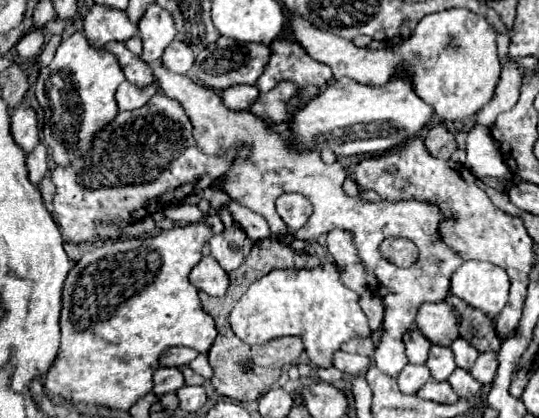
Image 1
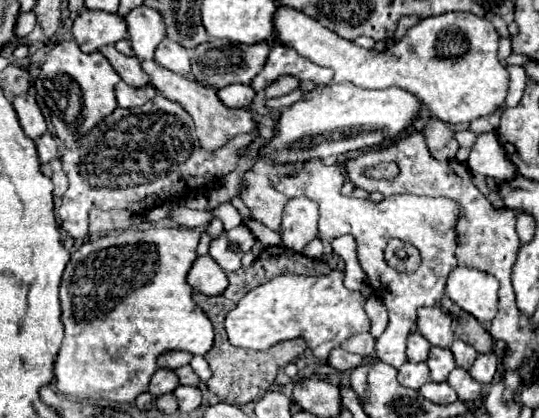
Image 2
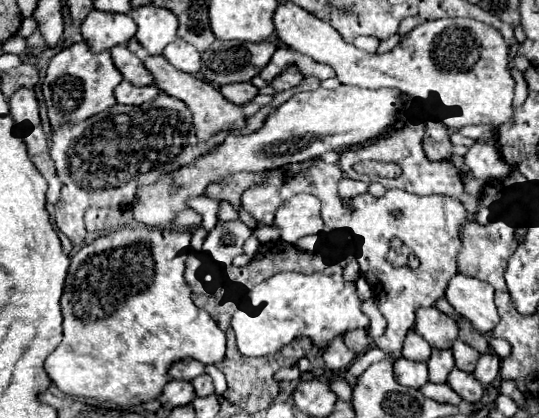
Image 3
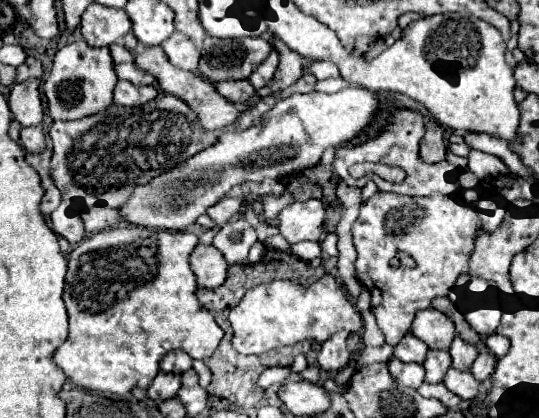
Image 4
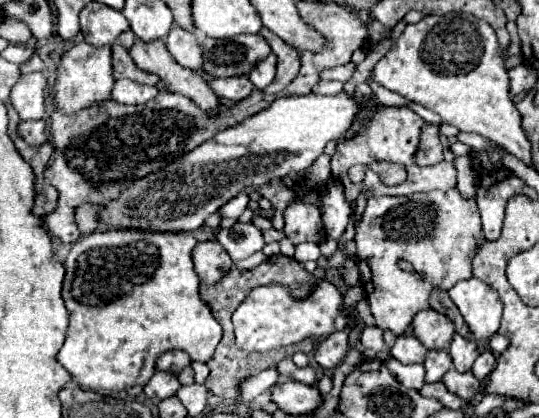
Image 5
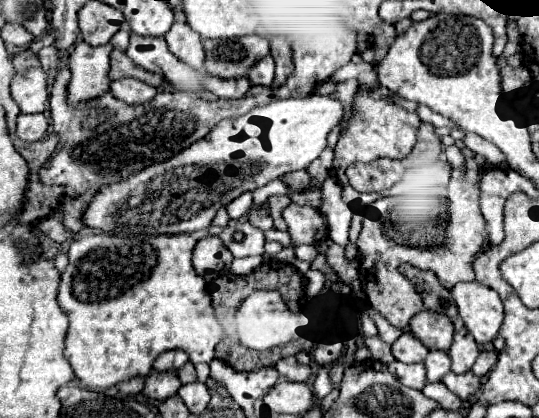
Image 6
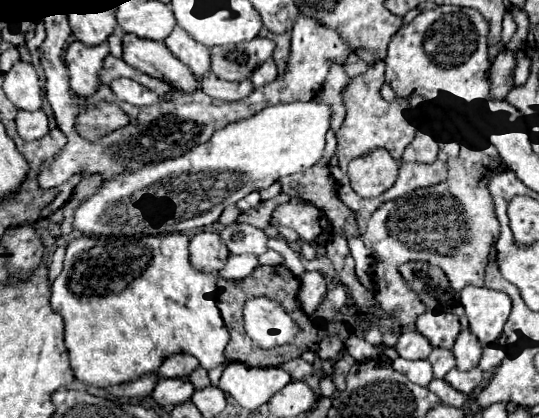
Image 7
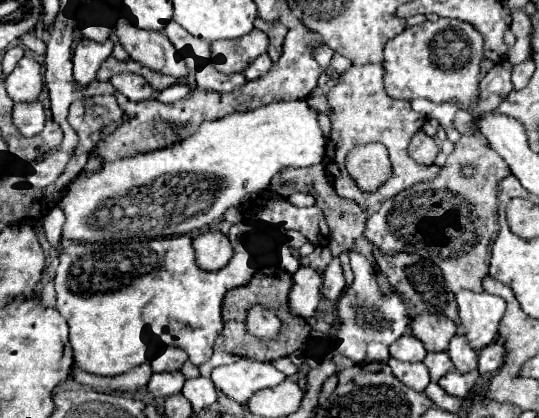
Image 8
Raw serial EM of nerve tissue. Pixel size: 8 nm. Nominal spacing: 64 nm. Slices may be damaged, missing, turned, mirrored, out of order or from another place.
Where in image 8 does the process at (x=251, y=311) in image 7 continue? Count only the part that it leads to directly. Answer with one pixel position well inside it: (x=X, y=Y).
(x=262, y=324)

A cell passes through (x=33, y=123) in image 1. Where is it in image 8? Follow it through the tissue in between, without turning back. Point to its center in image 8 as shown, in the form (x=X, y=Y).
(x=24, y=83)

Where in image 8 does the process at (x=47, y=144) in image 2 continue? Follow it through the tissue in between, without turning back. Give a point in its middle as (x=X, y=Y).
(x=29, y=117)

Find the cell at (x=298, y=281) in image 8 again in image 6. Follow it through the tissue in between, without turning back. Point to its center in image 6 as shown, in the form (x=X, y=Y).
(x=314, y=281)

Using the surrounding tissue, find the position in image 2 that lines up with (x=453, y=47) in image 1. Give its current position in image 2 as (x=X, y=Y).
(x=452, y=49)

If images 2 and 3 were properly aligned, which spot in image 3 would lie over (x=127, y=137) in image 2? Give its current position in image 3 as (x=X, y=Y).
(x=121, y=135)

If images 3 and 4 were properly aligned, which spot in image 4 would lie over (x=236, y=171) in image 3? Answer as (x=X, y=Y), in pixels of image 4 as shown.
(x=239, y=175)

